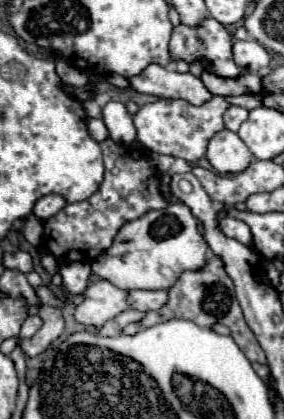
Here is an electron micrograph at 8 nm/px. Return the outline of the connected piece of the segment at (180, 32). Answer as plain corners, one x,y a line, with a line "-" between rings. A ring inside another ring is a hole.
205,18
199,28
189,28
185,24
177,26
173,30
171,52
173,52
173,60
183,58
187,62
193,62
195,58
203,58
203,60
207,60
207,68
211,72
217,72
219,76
225,76
225,78
237,78
239,68
235,66
235,62
231,58
231,42
233,42
233,38
225,30
225,26
217,24
217,20
213,20
213,18

